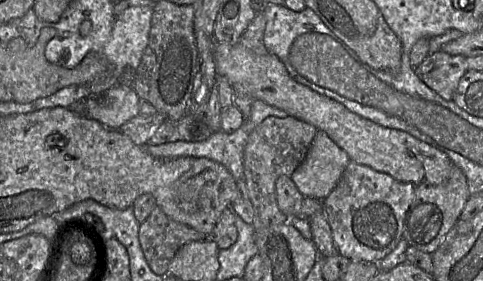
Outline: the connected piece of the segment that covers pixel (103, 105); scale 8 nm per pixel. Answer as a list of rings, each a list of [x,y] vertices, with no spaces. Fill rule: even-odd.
[[[115,85],[103,94],[86,100],[85,116],[113,130],[118,130],[140,112],[141,100],[135,90],[129,86]]]

